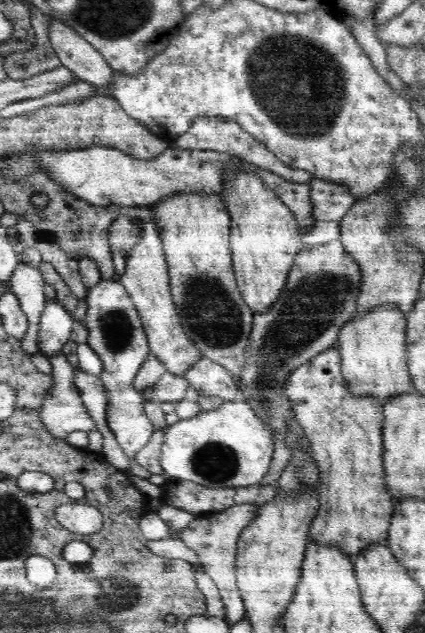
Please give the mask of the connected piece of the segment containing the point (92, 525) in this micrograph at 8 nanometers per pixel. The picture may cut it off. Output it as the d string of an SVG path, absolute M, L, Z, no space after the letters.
M69 503L59 505L56 519L70 532L87 535L102 530L104 517L92 505Z

